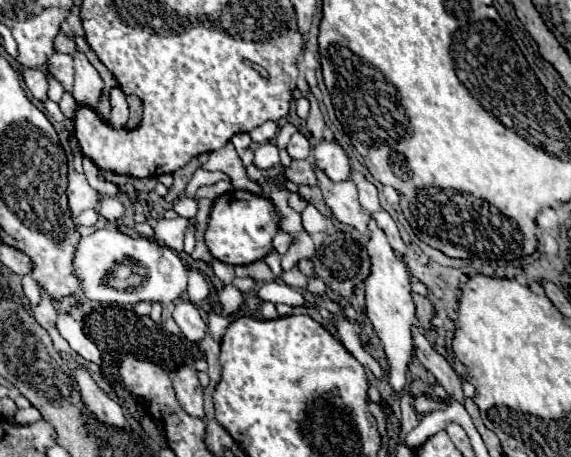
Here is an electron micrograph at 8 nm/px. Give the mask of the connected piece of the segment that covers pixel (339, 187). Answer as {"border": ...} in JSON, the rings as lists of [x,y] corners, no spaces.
{"border":[[[315,170],[317,176],[317,186],[325,198],[325,204],[333,212],[333,218],[341,224],[349,224],[357,228],[361,234],[367,236],[367,222],[369,214],[361,208],[357,202],[357,190],[351,180],[345,180],[341,184],[329,180],[321,170]]]}

